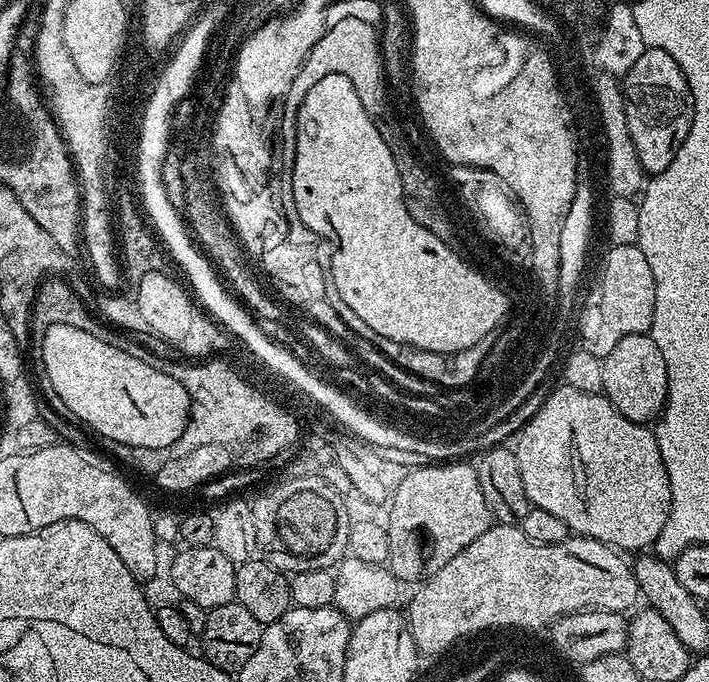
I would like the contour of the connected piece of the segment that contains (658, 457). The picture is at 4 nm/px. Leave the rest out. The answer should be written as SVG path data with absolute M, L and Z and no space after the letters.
M565 383L553 387L549 397L542 402L541 409L526 422L524 428L515 437L514 451L518 458L518 470L522 473L522 486L526 486L526 498L529 505L547 510L549 514L562 518L562 522L566 522L569 533L589 536L591 540L607 544L609 548L636 554L641 550L651 549L655 545L658 534L662 534L662 526L666 526L666 518L670 518L670 502L672 501L670 478L666 474L666 462L662 462L662 450L658 450L655 431L648 424L630 422L630 418L618 414L618 410L609 402L607 396L599 392L574 390L574 386Z

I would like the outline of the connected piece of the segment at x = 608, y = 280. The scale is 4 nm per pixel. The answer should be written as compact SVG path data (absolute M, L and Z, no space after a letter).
M621 244L608 258L605 276L601 279L596 293L588 302L588 310L583 311L583 329L578 334L579 343L590 354L603 358L627 338L630 334L648 334L652 331L654 318L654 274L650 274L650 262L646 262L646 254L642 254L639 244Z

